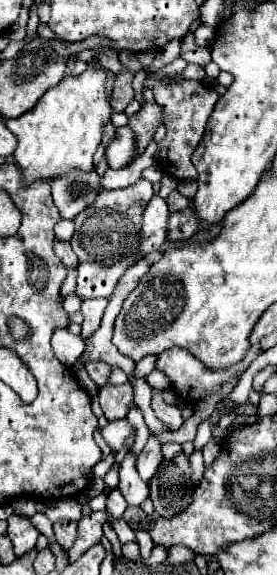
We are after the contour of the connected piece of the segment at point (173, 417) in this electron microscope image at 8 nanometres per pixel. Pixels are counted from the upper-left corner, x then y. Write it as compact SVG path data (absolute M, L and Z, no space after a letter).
M153 389L153 401L151 401L151 407L153 407L157 419L159 419L169 431L177 431L177 429L183 425L183 419L181 419L179 409L173 407L173 405L167 405L165 401L161 401L157 389Z

